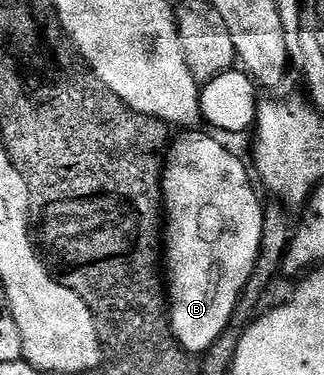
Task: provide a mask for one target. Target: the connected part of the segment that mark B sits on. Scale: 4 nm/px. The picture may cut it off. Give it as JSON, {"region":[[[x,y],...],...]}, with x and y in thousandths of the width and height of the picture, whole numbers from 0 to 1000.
{"region":[[[571,349],[559,368],[537,373],[531,384],[525,384],[515,400],[515,416],[509,421],[509,448],[503,453],[503,469],[497,477],[497,509],[503,517],[503,707],[506,715],[515,720],[515,789],[522,795],[522,856],[534,867],[534,888],[546,896],[546,912],[571,928],[574,941],[586,947],[630,947],[633,939],[648,931],[664,915],[664,904],[676,904],[676,893],[688,893],[694,880],[710,875],[713,859],[719,853],[719,832],[731,827],[731,805],[744,797],[744,781],[756,773],[756,757],[762,755],[762,744],[775,733],[775,723],[787,712],[787,701],[793,699],[793,683],[799,680],[799,648],[812,637],[812,573],[818,571],[818,560],[812,555],[812,536],[802,536],[793,528],[793,515],[781,507],[781,483],[784,475],[775,469],[769,475],[769,461],[756,453],[756,440],[750,432],[741,429],[738,421],[728,419],[725,411],[716,408],[713,400],[704,397],[701,389],[691,387],[682,376],[667,376],[657,365],[642,365],[633,355],[596,355],[608,349]]]}

